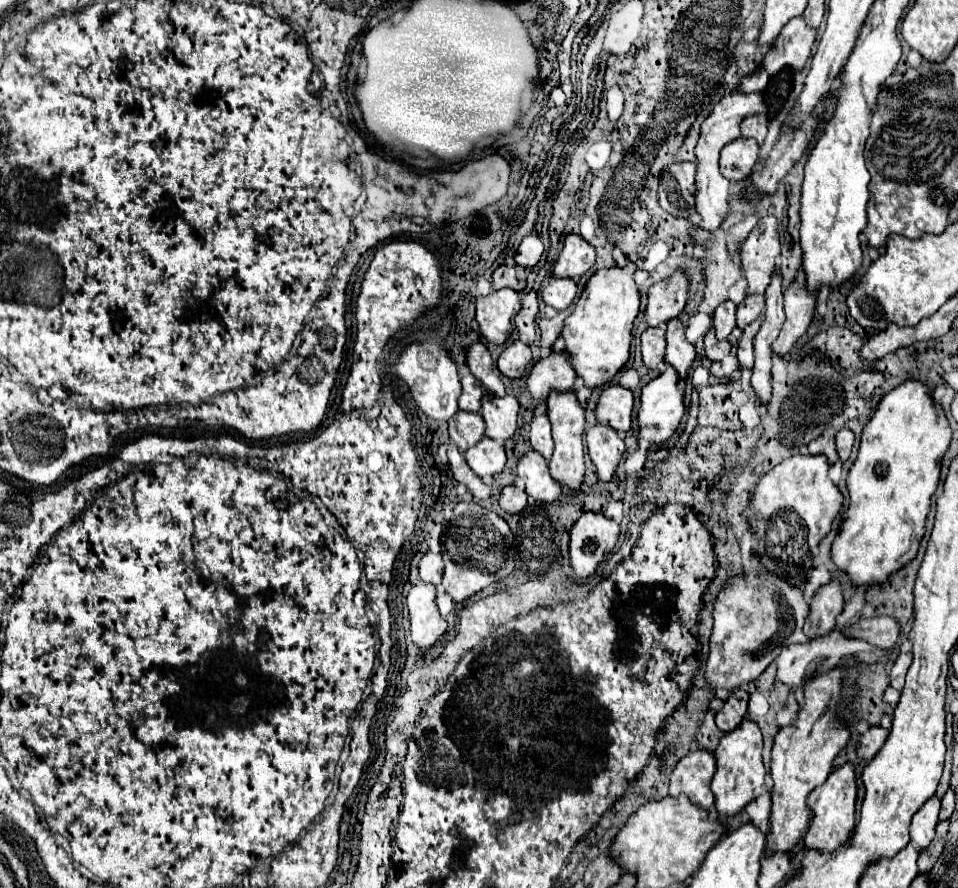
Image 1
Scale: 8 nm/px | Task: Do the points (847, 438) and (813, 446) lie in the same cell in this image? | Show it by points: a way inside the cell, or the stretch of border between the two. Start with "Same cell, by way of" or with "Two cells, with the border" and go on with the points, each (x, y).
Two cells, with the border (837, 432), (835, 436), (835, 442), (839, 460)

